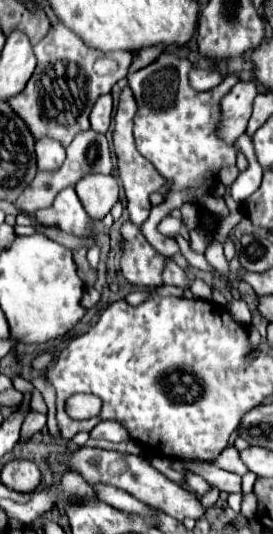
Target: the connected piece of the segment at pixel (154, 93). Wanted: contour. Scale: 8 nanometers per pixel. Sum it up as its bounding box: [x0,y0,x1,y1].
[127,53,239,199]

